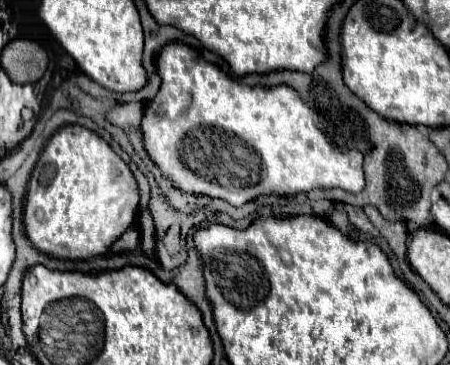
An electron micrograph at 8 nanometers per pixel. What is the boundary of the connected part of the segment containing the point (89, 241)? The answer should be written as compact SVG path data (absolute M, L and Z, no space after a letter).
M64 125L48 139L32 171L24 207L24 227L32 245L50 257L90 259L106 253L112 243L132 225L138 203L140 189L124 159L98 133L82 125Z

